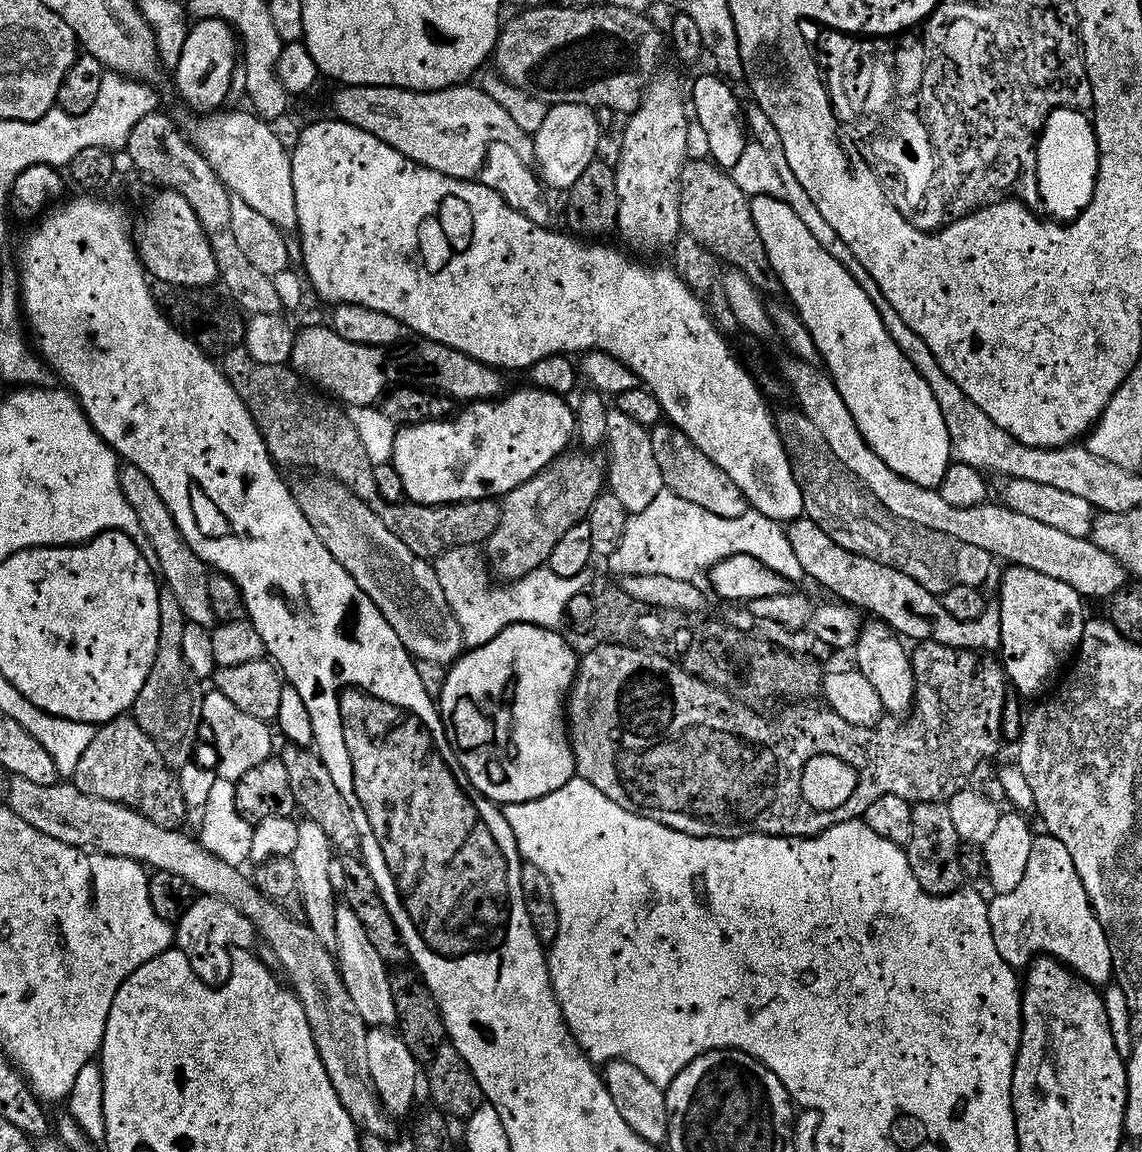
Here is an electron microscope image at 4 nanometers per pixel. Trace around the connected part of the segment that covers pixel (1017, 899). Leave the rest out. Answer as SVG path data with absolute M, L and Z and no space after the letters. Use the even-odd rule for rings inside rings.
M1037 835L1024 875L1015 886L1001 892L1001 896L991 897L988 917L994 946L998 946L998 954L1009 966L1019 969L1020 964L1031 965L1043 954L1069 966L1089 984L1113 983L1110 933L1092 908L1092 899L1086 894L1086 886L1082 886L1082 878L1078 878L1070 850L1058 838Z

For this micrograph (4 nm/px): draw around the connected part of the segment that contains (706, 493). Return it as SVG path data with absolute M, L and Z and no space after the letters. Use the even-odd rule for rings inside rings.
M661 422L651 429L651 434L654 458L658 462L658 470L662 470L667 491L678 494L678 498L686 498L686 502L694 502L694 506L702 506L702 510L710 510L712 514L718 514L722 518L747 517L747 512L750 512L748 499L740 495L738 486L734 486L731 478L717 464L710 462L710 458L706 458L706 454L702 454L702 450L698 450L698 446L694 446L694 442L690 442L690 438L686 438L686 434L682 434L679 427L671 428L667 422Z

